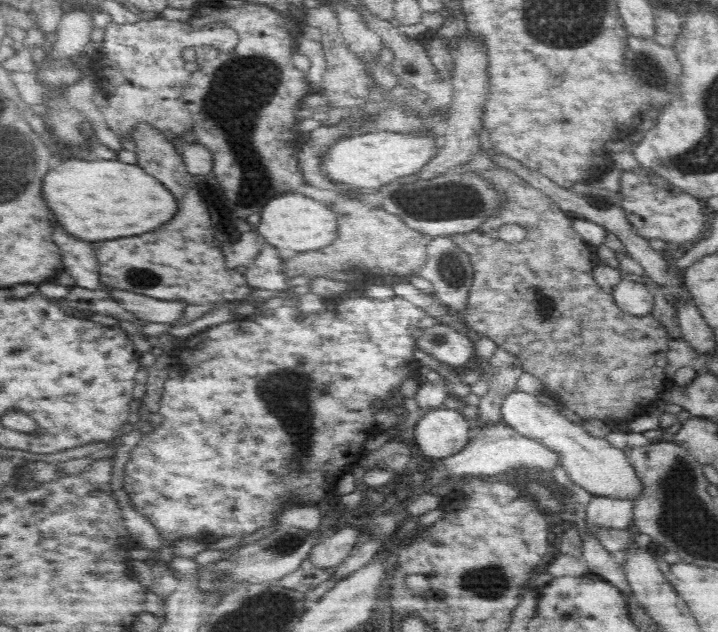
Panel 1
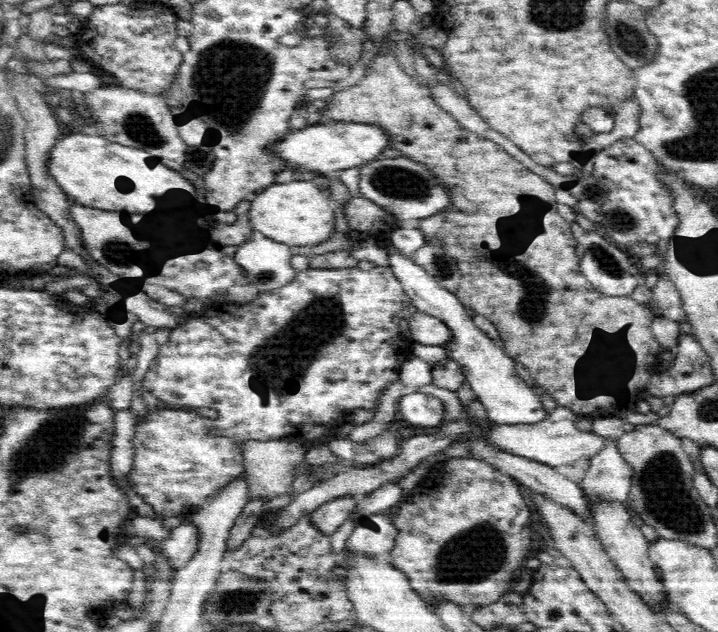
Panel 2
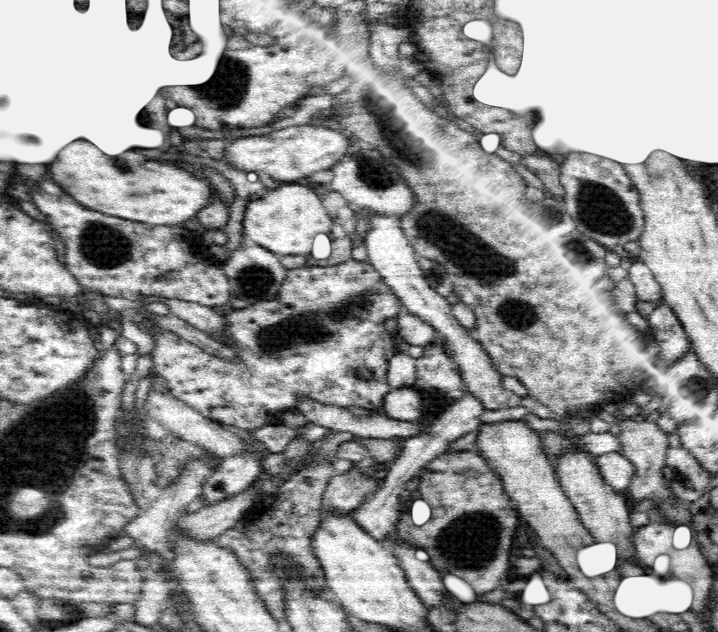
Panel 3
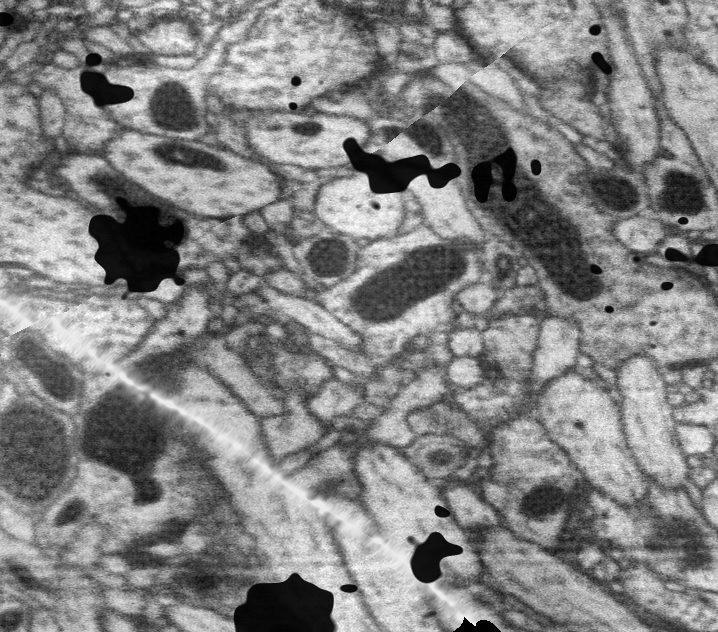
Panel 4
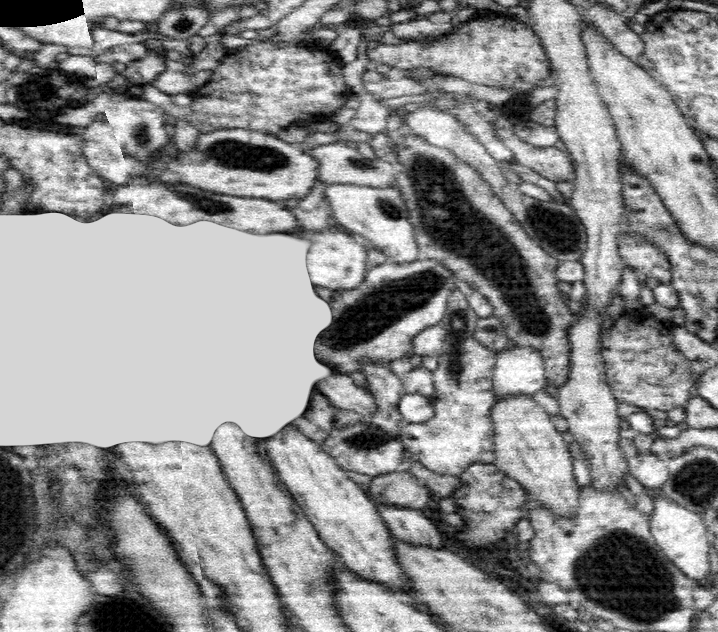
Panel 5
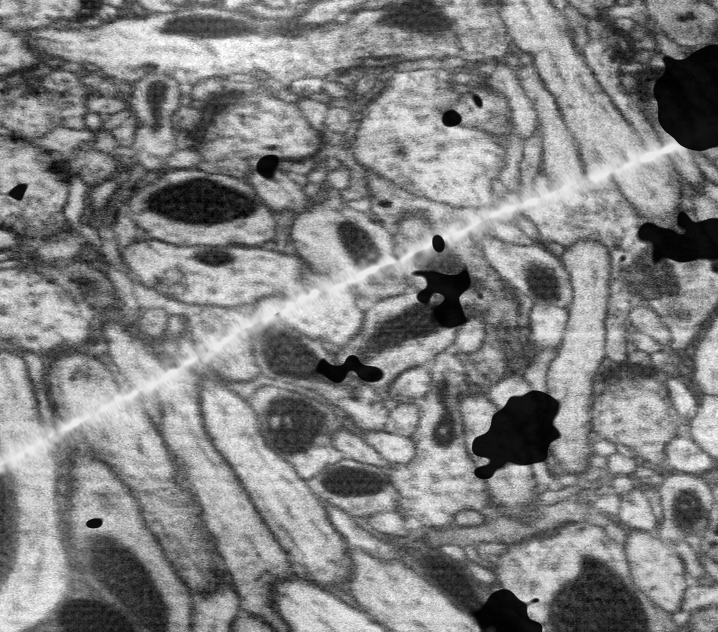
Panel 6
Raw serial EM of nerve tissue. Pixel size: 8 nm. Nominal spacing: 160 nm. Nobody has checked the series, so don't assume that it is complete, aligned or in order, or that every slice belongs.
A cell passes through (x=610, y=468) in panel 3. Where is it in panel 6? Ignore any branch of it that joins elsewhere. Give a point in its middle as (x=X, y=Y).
(x=635, y=510)

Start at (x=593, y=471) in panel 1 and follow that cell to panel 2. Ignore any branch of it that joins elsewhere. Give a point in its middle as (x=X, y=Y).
(x=509, y=400)

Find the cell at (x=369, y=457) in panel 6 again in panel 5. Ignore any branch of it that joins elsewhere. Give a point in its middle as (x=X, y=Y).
(x=343, y=393)

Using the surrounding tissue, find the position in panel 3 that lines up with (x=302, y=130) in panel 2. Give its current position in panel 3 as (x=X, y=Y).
(x=290, y=127)

